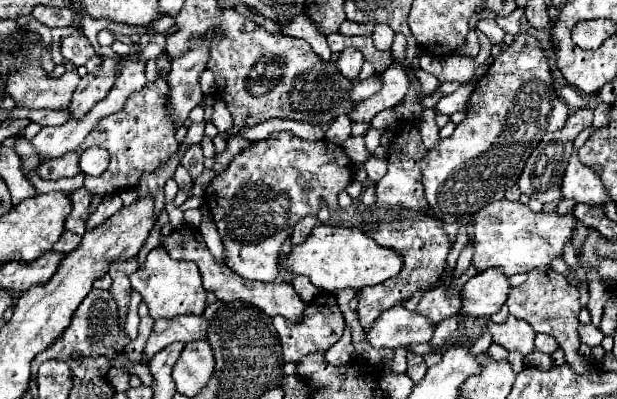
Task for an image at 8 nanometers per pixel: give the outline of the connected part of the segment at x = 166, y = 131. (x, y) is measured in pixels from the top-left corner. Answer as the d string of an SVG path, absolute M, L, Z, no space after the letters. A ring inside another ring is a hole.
M157 80L155 84L145 86L137 94L129 96L125 108L117 114L103 118L95 130L83 140L79 150L71 154L63 154L63 158L45 160L37 172L43 180L59 180L63 176L81 174L79 170L79 156L87 146L103 146L111 154L111 162L107 172L101 176L85 176L85 188L93 196L109 196L127 188L135 188L141 174L155 170L161 162L165 162L171 154L177 152L179 142L175 138L175 126L171 126L171 114L167 114L167 82Z

